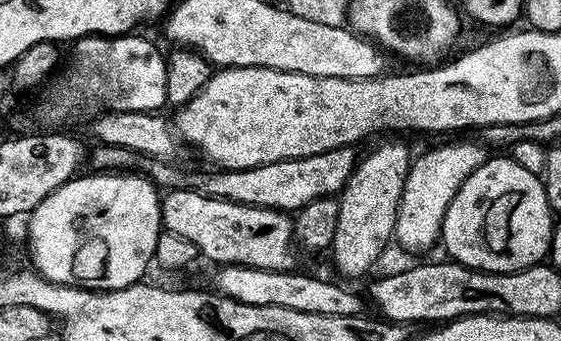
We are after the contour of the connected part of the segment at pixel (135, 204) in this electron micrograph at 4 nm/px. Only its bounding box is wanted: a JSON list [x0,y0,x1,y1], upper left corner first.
[28,173,163,291]

